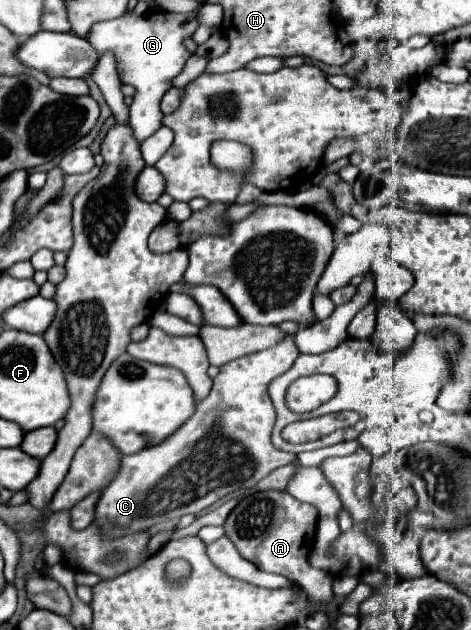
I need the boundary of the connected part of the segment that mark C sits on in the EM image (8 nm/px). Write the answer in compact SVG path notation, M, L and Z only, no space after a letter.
M290 334L286 336L286 340L282 340L280 344L276 344L266 352L256 352L224 364L220 368L220 376L214 378L212 392L208 394L206 400L198 404L194 416L190 416L186 424L182 424L164 442L156 446L148 446L130 456L122 456L120 470L116 472L112 482L104 488L102 498L96 506L94 520L102 526L102 530L108 532L110 536L122 536L122 534L132 534L132 532L162 524L166 520L176 520L184 514L198 514L204 508L212 506L216 500L224 498L226 494L232 494L242 488L254 488L272 470L292 464L296 460L296 454L282 452L274 448L274 444L270 442L276 414L266 388L274 378L290 370L298 354L300 352L294 346L292 334Z

